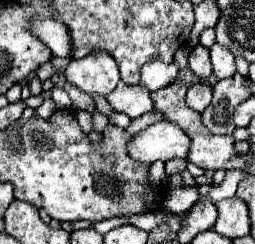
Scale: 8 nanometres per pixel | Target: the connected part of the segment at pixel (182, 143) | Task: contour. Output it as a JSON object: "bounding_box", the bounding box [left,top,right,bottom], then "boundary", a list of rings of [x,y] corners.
{"bounding_box":[128,121,190,165],"boundary":[[[160,121],[142,129],[136,137],[128,141],[128,153],[136,163],[152,165],[154,161],[186,159],[190,149],[190,139],[184,131],[170,123]]]}

